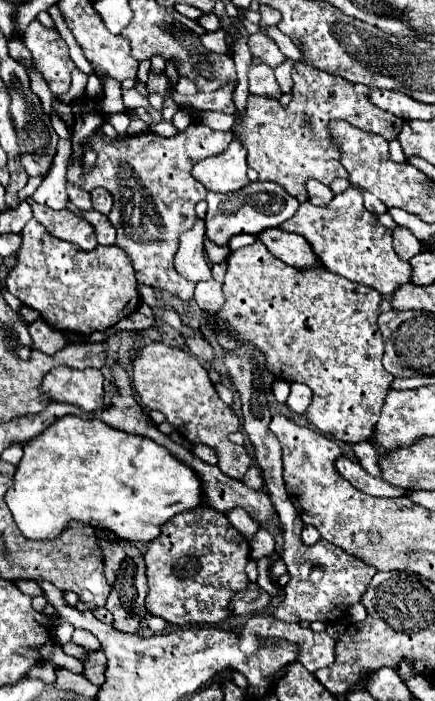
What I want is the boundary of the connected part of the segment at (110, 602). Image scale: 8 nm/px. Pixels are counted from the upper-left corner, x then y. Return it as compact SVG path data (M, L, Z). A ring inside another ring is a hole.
M98 538L98 544L104 550L106 578L108 578L108 584L112 588L112 592L106 600L106 608L114 614L112 626L116 630L136 634L140 630L142 620L146 618L144 600L146 600L146 594L148 594L148 586L146 586L146 574L144 574L144 556L140 554L138 548L134 548L126 540L120 540L120 544L114 544L114 542L108 542L104 538Z

